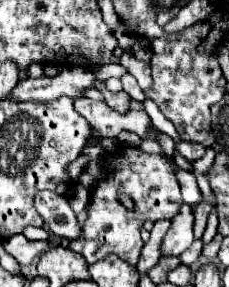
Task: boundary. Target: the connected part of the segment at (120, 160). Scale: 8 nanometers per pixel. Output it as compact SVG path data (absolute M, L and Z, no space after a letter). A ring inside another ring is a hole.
M120 144L114 152L104 154L102 172L104 178L92 186L90 202L88 202L88 220L82 226L82 234L78 240L70 242L70 250L82 254L88 264L102 260L108 254L118 254L130 266L138 264L142 252L140 228L144 220L158 222L162 218L174 218L178 214L178 206L182 204L178 180L164 156L146 154L140 148L132 148ZM128 194L134 202L134 208L128 210L118 196Z

